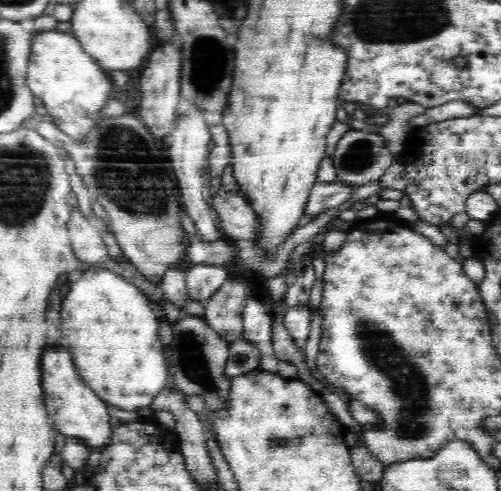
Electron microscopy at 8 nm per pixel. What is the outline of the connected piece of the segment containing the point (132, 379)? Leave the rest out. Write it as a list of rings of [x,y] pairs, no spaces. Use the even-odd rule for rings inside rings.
[[[97,270],[83,272],[83,276],[71,286],[63,298],[61,318],[63,318],[63,338],[61,346],[69,348],[75,368],[83,382],[96,392],[108,405],[125,411],[136,411],[143,406],[150,406],[167,384],[167,366],[163,348],[157,336],[157,316],[149,308],[146,294],[141,294],[130,280],[119,274]]]

